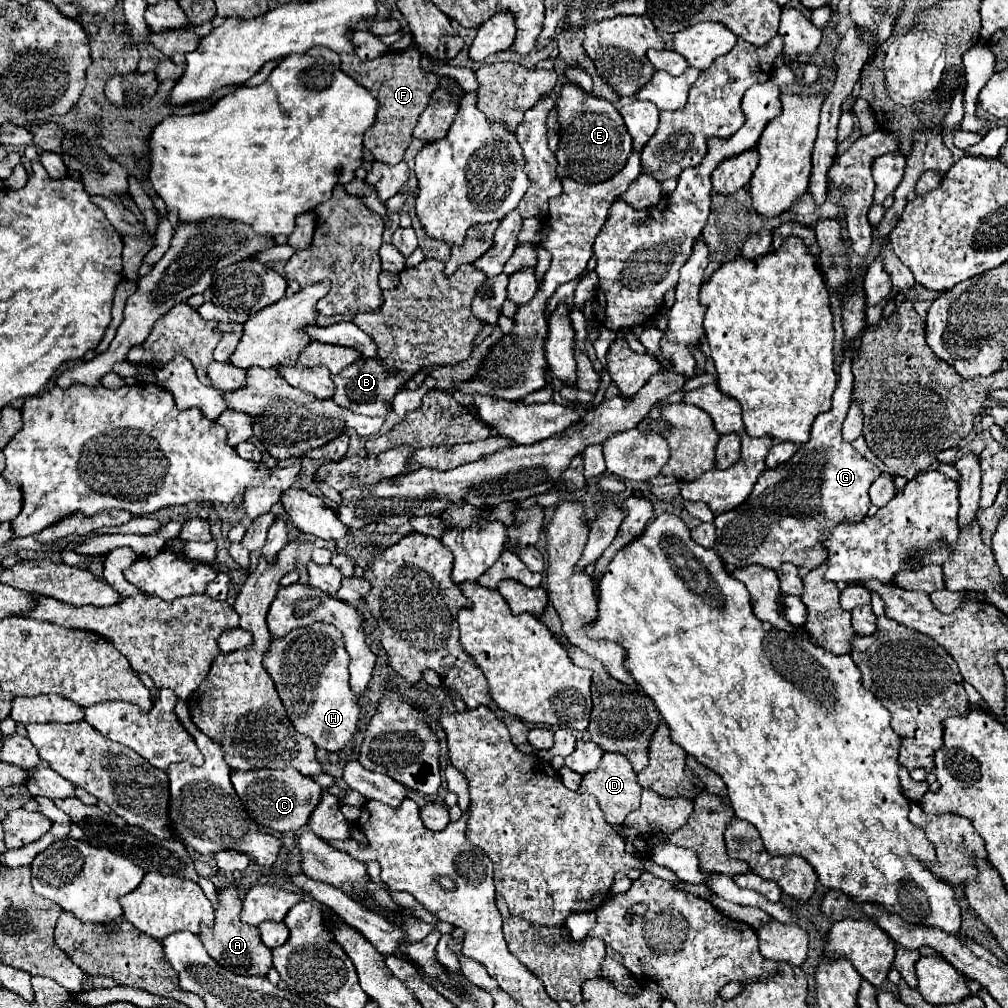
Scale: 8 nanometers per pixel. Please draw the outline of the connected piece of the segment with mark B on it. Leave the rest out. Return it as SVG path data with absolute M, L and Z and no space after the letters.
M429 258L413 268L405 268L399 286L383 290L383 306L377 312L357 312L357 324L377 346L375 358L361 356L351 366L333 376L337 386L333 402L365 416L385 416L393 398L405 388L415 372L431 366L457 364L473 350L473 340L487 322L471 314L471 302L477 286L485 282L485 274L473 264L461 264L455 274L443 274L445 264Z

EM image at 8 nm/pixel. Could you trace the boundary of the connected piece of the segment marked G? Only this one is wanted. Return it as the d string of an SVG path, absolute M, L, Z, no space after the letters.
M857 336L843 352L839 366L839 384L833 394L833 408L813 422L811 438L799 446L791 460L777 468L765 468L755 484L755 490L735 510L715 516L717 540L715 552L725 564L745 568L759 564L777 570L781 564L791 562L799 568L813 570L825 560L827 548L823 540L841 522L861 522L865 518L869 502L869 486L881 476L881 470L865 460L849 442L843 440L841 428L849 412L853 372L851 362L855 350L861 348L861 336Z

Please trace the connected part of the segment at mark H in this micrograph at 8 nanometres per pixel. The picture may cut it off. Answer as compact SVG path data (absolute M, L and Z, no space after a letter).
M315 622L313 626L307 626L307 628L295 628L287 636L271 638L271 646L263 658L263 668L275 682L277 694L281 696L281 702L293 726L301 734L309 736L317 748L337 752L337 750L343 750L351 742L357 730L361 706L349 684L349 654L345 652L345 640L339 628L325 622Z

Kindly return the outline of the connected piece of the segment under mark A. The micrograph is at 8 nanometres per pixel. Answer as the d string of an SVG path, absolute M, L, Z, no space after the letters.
M229 886L229 888L219 888L217 892L219 892L219 906L215 908L215 926L209 928L209 930L201 930L201 942L203 942L205 950L209 952L209 956L217 964L227 966L233 974L267 976L267 972L273 966L271 950L267 946L263 946L257 928L253 928L249 924L243 924L239 920L241 900L239 900L237 888Z

